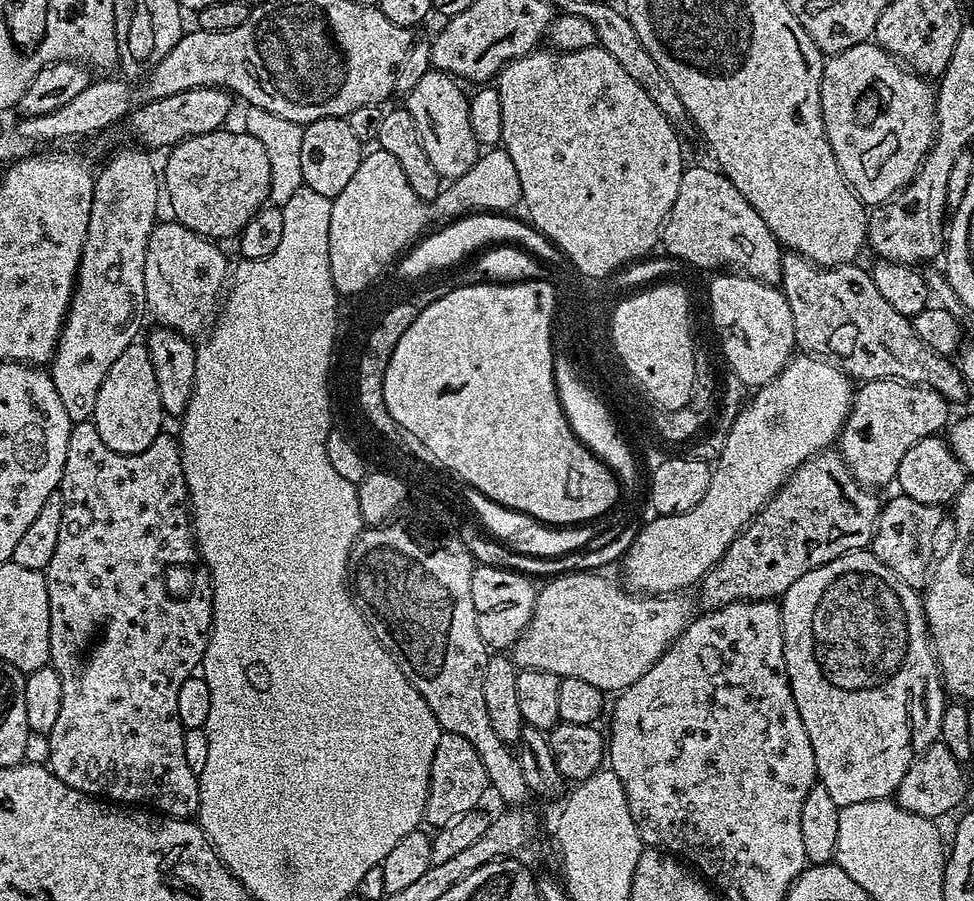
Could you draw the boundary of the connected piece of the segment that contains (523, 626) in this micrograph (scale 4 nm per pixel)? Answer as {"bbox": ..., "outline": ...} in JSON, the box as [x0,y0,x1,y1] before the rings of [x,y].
{"bbox":[470,566,537,650],"outline":[[[490,566],[472,569],[470,590],[474,598],[474,614],[478,618],[478,634],[492,650],[508,650],[528,628],[536,605],[537,585],[525,573],[511,572]]]}

